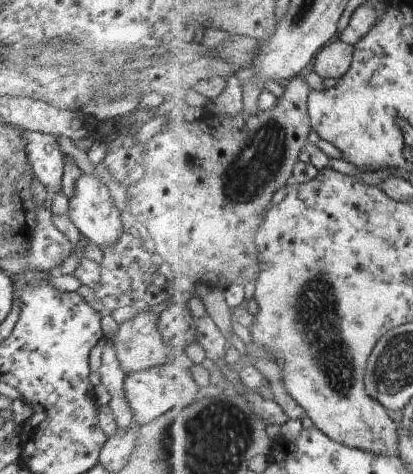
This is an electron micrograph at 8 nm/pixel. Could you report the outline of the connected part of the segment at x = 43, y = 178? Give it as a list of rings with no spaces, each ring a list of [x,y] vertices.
[[[20,129],[20,132],[25,140],[25,155],[32,176],[44,185],[48,197],[51,197],[60,190],[63,166],[63,154],[58,148],[55,136],[28,129]]]

